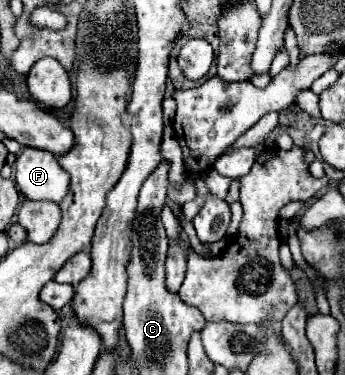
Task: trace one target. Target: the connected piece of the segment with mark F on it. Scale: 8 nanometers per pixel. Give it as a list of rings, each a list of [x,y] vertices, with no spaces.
[[[24,148],[22,154],[18,154],[18,158],[16,158],[16,186],[20,188],[24,198],[48,200],[48,202],[60,204],[64,200],[64,196],[68,194],[68,184],[70,184],[70,176],[58,164],[58,160],[52,152],[38,150],[38,148]]]

